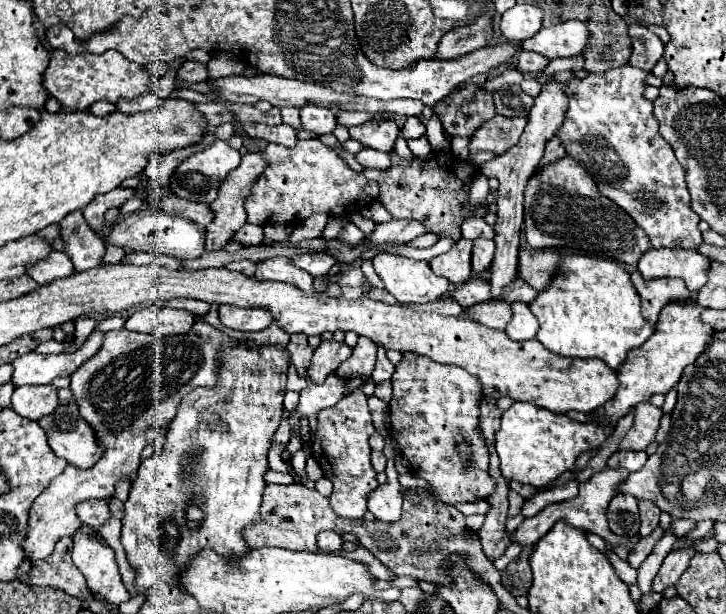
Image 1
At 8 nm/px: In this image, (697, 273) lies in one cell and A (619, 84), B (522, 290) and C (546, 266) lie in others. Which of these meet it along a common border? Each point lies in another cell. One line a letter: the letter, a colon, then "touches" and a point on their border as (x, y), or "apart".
A: touches (673, 246)
B: apart
C: apart

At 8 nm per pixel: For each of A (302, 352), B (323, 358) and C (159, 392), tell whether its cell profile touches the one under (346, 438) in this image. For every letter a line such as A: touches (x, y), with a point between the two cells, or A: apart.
A: apart
B: apart
C: apart

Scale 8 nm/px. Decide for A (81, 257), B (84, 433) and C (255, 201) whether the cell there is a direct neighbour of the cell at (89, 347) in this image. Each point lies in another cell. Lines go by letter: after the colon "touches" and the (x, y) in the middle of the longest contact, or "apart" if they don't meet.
A: apart
B: apart
C: apart

